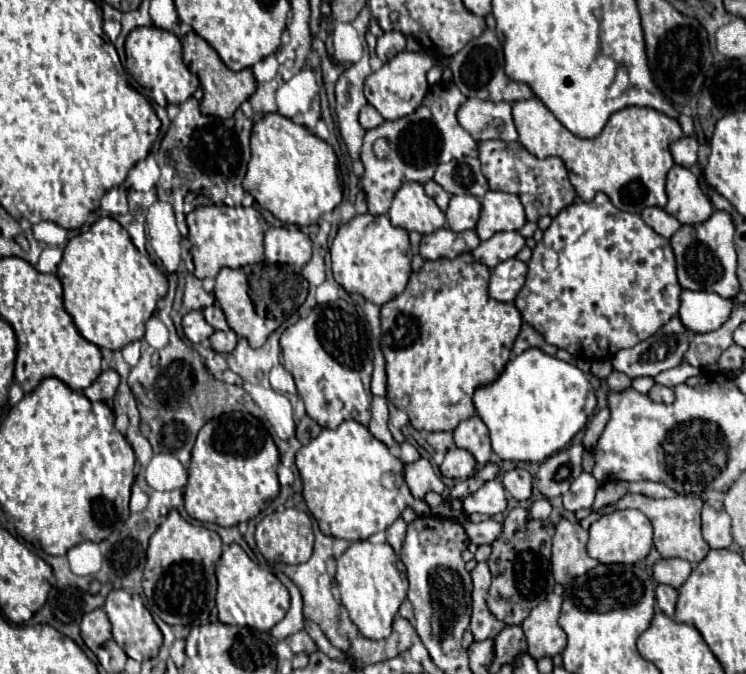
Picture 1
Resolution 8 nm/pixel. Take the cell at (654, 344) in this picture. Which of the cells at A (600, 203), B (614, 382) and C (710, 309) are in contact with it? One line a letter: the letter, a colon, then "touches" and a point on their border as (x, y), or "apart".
A: touches (644, 339)
B: touches (623, 373)
C: touches (684, 324)

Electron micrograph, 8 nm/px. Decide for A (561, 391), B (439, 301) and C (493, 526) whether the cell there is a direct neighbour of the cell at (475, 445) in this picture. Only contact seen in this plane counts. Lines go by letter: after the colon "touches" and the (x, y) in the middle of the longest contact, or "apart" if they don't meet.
A: touches (488, 431)
B: touches (462, 420)
C: apart

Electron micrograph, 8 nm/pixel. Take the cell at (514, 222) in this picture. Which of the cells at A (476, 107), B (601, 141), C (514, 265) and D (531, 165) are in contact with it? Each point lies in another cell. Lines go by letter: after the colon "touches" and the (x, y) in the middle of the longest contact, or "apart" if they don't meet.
A: apart
B: apart
C: apart
D: touches (517, 196)

